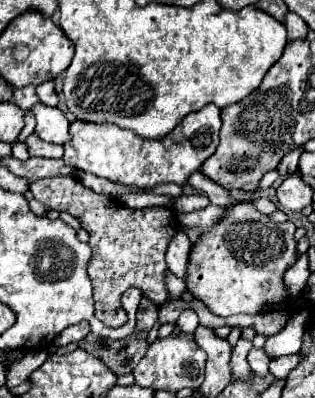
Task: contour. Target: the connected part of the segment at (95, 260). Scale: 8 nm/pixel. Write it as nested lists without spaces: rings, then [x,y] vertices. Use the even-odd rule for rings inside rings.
[[[46,177],[30,183],[34,199],[38,199],[46,209],[68,211],[80,225],[90,233],[90,267],[88,275],[94,285],[96,317],[108,327],[120,327],[127,321],[127,314],[120,305],[120,295],[128,287],[138,287],[154,303],[162,305],[168,299],[166,289],[166,249],[170,239],[178,233],[176,213],[168,207],[146,207],[130,209],[114,201],[108,195],[96,193],[82,185],[76,177]]]

